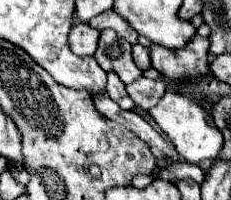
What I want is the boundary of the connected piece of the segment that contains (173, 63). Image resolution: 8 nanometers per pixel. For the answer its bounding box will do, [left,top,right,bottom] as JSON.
[150,36,210,88]

